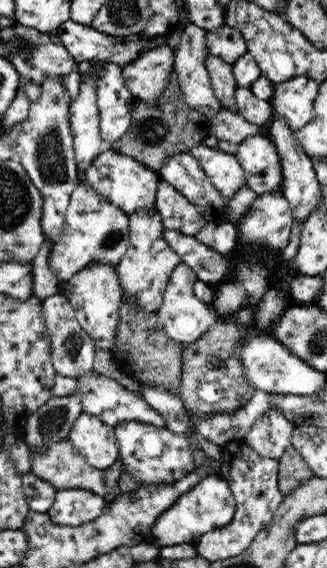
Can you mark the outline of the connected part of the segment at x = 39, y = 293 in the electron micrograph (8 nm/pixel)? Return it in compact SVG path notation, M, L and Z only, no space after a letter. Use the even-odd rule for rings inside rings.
M45 237L44 243L42 243L38 253L36 253L31 262L32 274L34 275L34 295L41 302L60 292L60 281L49 268L49 253L53 246L52 239Z

